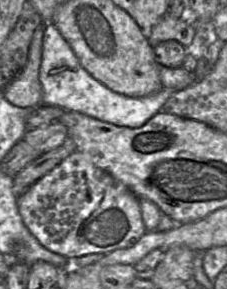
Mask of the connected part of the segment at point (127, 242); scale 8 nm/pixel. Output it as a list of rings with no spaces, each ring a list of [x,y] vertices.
[[[79,151],[18,195],[17,207],[25,226],[40,244],[68,260],[129,248],[147,232],[139,198]]]

